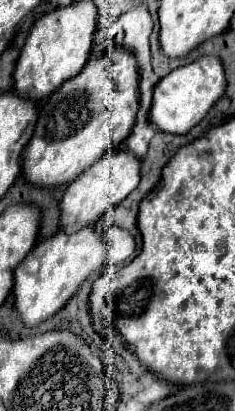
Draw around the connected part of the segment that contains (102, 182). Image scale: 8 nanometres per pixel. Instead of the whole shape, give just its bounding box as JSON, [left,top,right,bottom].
[60,150,140,232]

